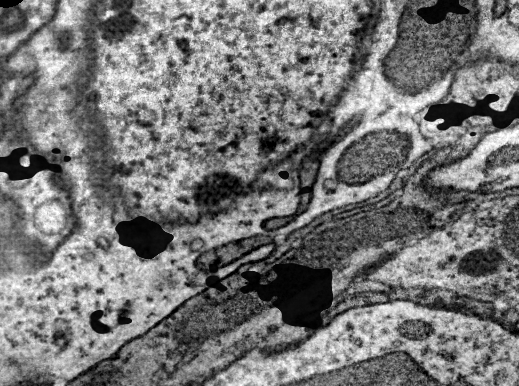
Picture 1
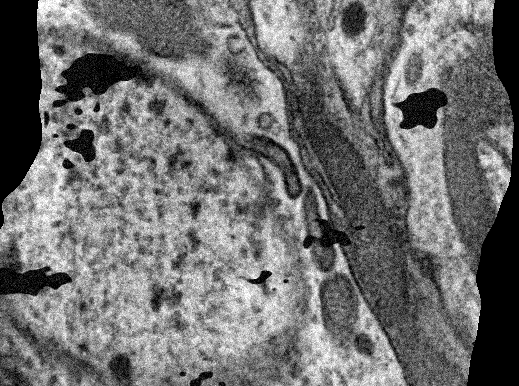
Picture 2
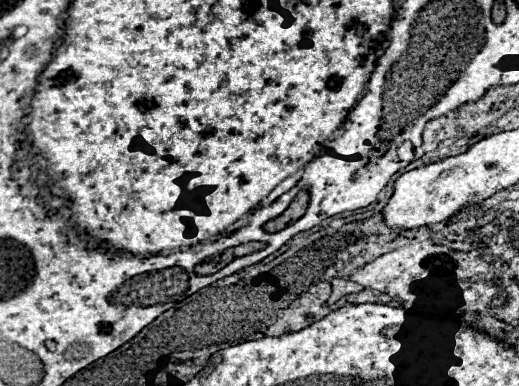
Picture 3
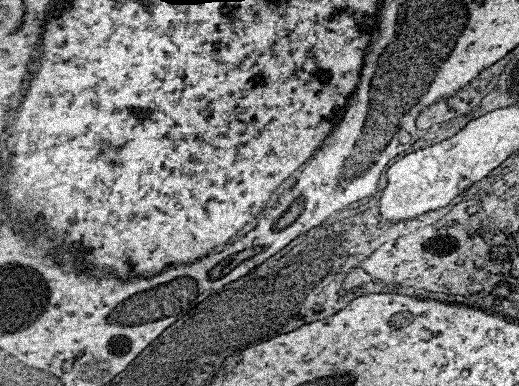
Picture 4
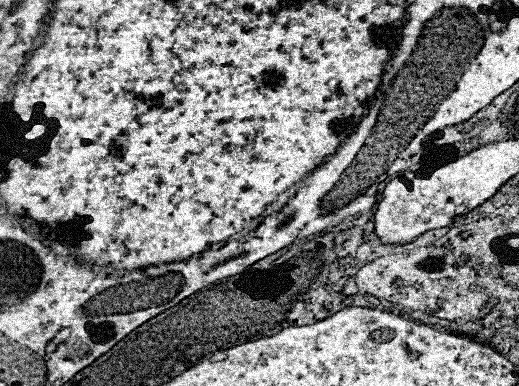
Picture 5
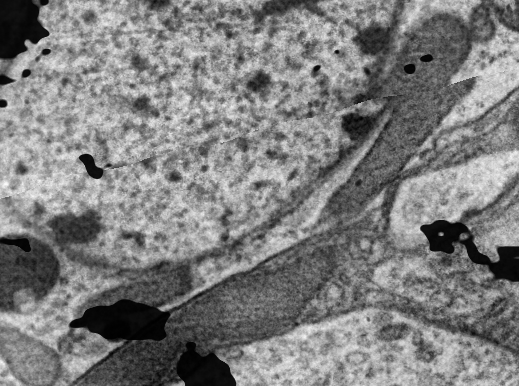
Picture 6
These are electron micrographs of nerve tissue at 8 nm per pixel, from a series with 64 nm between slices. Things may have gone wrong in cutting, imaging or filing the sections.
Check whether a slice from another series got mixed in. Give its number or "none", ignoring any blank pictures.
none

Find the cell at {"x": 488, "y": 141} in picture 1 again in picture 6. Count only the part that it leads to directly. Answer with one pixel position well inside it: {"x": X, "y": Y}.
{"x": 443, "y": 198}

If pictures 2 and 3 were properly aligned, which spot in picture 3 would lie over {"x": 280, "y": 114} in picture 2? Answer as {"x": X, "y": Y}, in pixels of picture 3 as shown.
{"x": 340, "y": 203}

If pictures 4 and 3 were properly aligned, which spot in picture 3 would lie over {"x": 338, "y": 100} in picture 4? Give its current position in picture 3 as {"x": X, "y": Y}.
{"x": 347, "y": 109}

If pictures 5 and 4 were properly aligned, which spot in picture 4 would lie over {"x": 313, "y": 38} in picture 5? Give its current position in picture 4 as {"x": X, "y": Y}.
{"x": 296, "y": 33}

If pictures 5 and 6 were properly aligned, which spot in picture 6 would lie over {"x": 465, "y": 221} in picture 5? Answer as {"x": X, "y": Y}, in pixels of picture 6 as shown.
{"x": 479, "y": 217}

